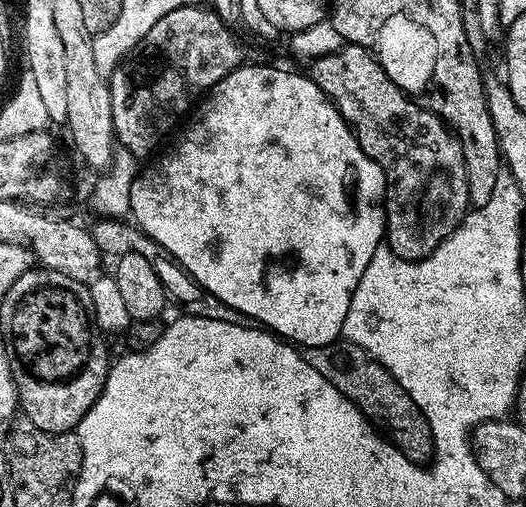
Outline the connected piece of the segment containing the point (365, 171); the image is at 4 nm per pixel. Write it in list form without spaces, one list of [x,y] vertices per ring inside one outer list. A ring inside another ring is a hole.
[[[242,65],[209,88],[200,103],[197,116],[186,125],[177,144],[146,171],[144,168],[131,185],[129,215],[132,222],[165,249],[170,260],[178,259],[184,274],[207,289],[207,293],[219,297],[223,305],[231,305],[231,309],[243,313],[254,324],[302,348],[325,347],[328,343],[338,342],[345,329],[347,309],[351,309],[355,285],[359,285],[359,277],[363,277],[367,261],[375,257],[375,249],[383,243],[387,216],[386,208],[381,208],[381,201],[383,205],[386,198],[383,169],[363,151],[348,121],[308,74],[296,75],[293,71],[280,71],[277,67]],[[352,183],[353,203],[349,200]]]

